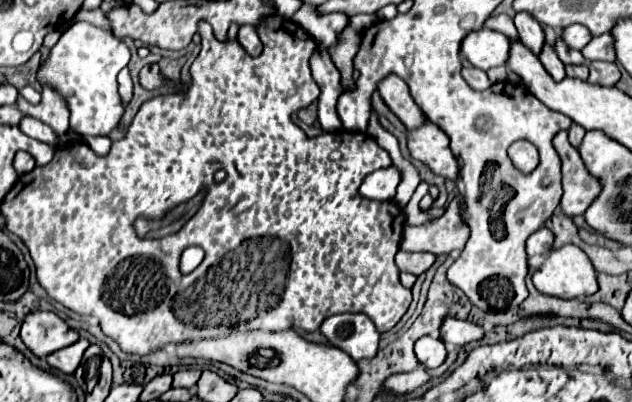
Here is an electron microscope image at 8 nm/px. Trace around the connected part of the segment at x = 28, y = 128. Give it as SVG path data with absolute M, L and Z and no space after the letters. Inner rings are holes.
M22 118L22 124L18 124L18 126L30 138L36 138L36 140L42 140L42 142L48 142L48 144L56 144L52 130L36 118Z

